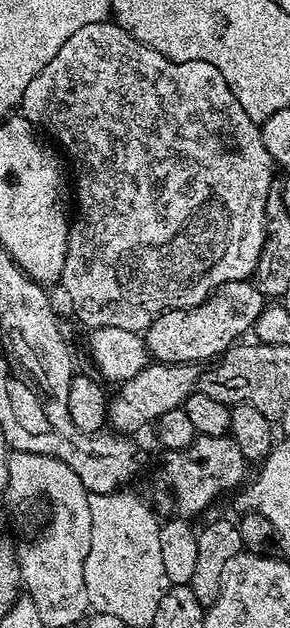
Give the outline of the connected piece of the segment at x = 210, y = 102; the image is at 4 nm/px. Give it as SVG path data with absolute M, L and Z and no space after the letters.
M114 22L91 24L90 26L82 26L82 30L78 30L78 34L70 34L70 38L66 38L62 50L58 50L58 54L54 54L54 58L50 58L50 62L46 62L46 66L42 66L40 73L30 81L30 86L26 86L18 108L31 124L39 126L41 129L44 127L57 140L55 143L63 149L66 156L66 151L68 151L68 156L72 159L72 168L76 171L76 212L74 208L74 215L71 217L68 230L66 266L62 270L60 280L62 281L62 285L64 284L64 292L68 295L68 300L72 303L72 308L76 311L77 318L85 324L85 329L91 330L93 328L105 328L106 326L118 326L118 330L143 333L145 328L152 325L154 318L158 318L163 312L169 312L172 308L193 308L194 306L198 306L202 301L208 299L221 284L234 282L235 280L247 280L256 271L256 263L262 254L262 246L264 245L266 198L268 197L268 191L274 187L274 180L272 180L274 165L270 154L266 150L266 146L262 142L260 124L252 120L250 114L246 114L246 110L242 110L242 106L238 106L238 98L234 98L230 86L226 86L226 78L222 78L222 74L218 74L218 66L210 66L210 62L202 62L201 60L191 60L190 62L167 60L162 54L158 54L158 50L154 50L150 46L138 42L138 38L126 34L126 30L122 30Z

